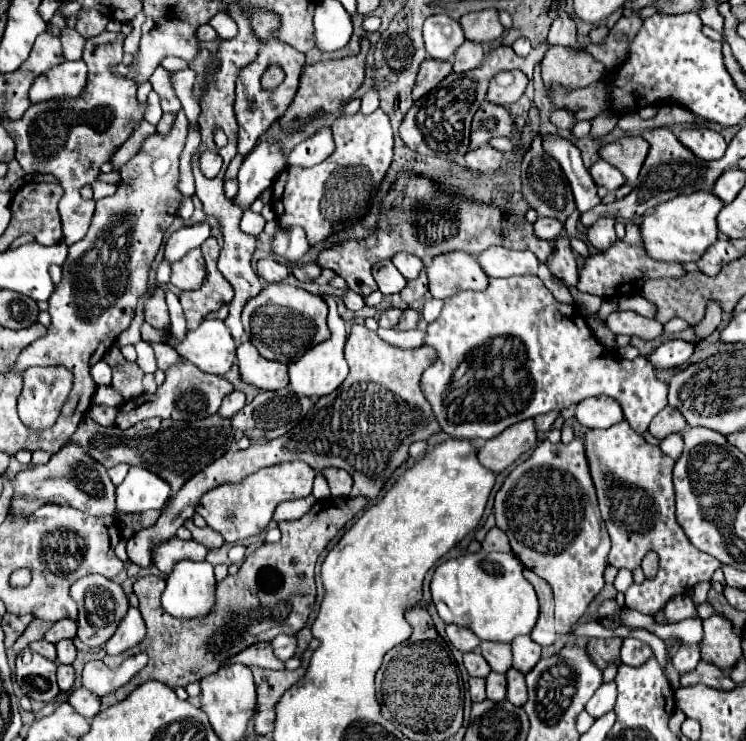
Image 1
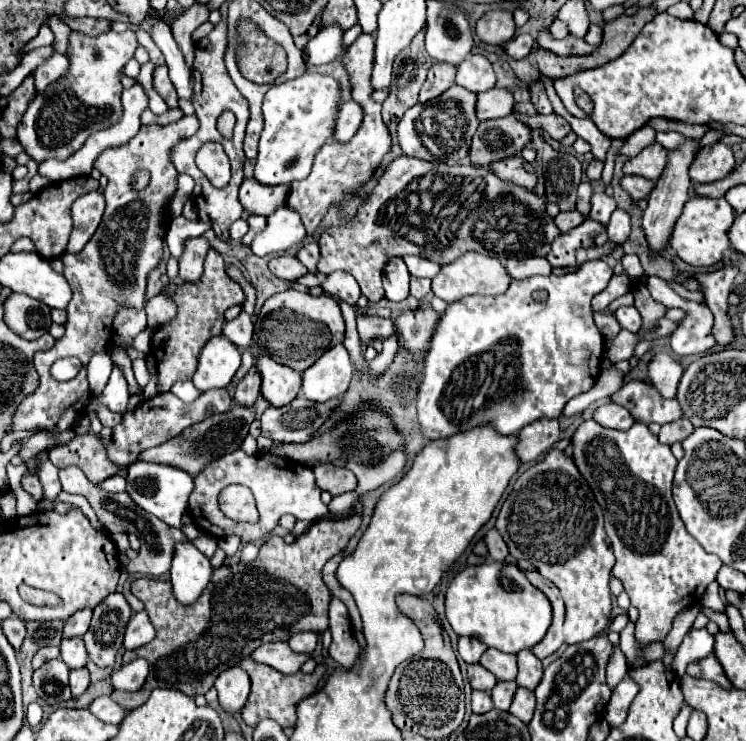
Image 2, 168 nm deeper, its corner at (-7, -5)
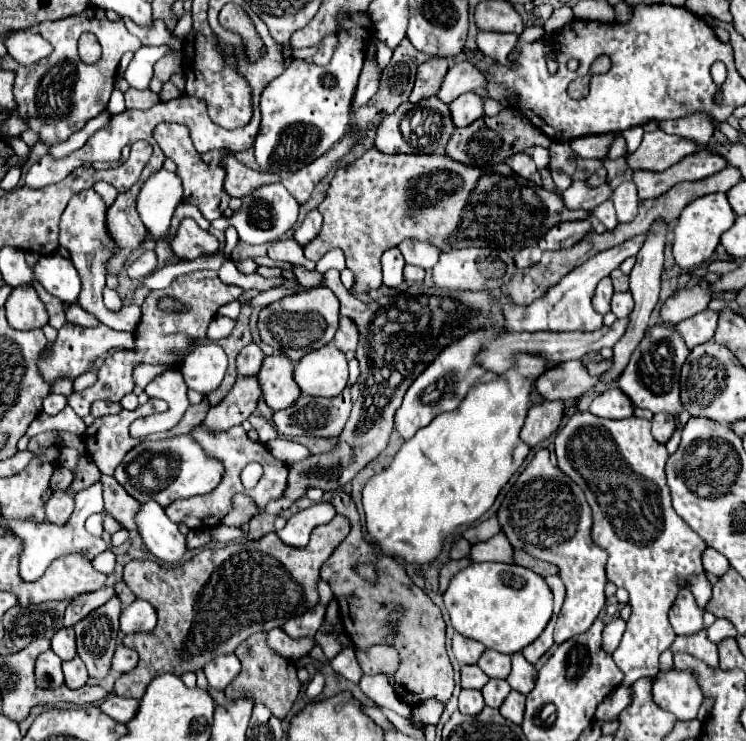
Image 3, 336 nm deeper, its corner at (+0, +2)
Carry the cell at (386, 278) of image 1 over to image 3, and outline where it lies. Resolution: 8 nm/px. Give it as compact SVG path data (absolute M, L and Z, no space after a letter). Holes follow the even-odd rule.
M397 247L385 251L381 263L383 263L383 285L399 287L403 283L403 267L405 267L401 251Z

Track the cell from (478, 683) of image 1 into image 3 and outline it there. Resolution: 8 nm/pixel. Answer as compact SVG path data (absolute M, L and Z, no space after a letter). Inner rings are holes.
M463 689L459 693L459 711L463 715L477 715L483 711L483 707L485 707L485 701L483 701L483 695L479 691Z

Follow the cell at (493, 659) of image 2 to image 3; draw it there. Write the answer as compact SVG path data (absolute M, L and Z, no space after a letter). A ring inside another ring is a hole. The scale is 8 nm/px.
M487 649L481 655L477 665L485 671L485 675L489 675L493 679L507 679L507 675L511 673L511 657L491 651L491 649Z

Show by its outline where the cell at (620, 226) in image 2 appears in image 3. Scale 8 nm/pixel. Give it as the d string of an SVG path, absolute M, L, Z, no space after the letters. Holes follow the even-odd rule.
M623 181L615 189L613 203L615 203L615 209L617 209L619 223L629 223L629 221L635 219L637 207L639 207L639 197L637 197L637 187L633 185L633 181Z

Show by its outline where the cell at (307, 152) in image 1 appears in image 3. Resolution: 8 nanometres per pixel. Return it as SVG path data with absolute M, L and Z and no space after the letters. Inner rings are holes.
M365 61L363 65L363 71L361 71L361 77L359 77L359 87L357 87L357 93L355 93L355 99L353 99L353 111L361 105L365 105L365 101L369 101L377 89L379 89L379 79L381 79L381 69L377 65L377 61Z

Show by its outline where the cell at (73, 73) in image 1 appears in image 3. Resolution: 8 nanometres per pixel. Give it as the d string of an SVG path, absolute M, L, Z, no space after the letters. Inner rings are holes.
M33 29L9 31L3 39L9 55L21 65L35 65L43 57L49 57L53 47Z

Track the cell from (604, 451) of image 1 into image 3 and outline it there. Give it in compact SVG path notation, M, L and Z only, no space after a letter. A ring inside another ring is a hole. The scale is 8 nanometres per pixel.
M575 411L565 427L557 433L553 445L559 469L585 491L587 503L593 509L591 537L595 545L605 549L609 555L607 579L629 591L629 605L633 611L627 619L623 639L613 653L615 663L625 673L623 685L633 685L643 675L655 677L659 673L659 655L669 649L677 637L669 625L667 613L677 593L687 585L689 575L703 571L701 553L705 551L705 541L701 541L693 529L689 529L689 525L675 513L671 505L671 493L665 481L665 463L669 453L665 445L651 437L651 421L639 417L613 421L595 417L589 411Z

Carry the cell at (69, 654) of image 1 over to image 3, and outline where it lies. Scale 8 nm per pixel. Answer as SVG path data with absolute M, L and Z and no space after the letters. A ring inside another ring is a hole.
M63 627L59 629L53 639L51 639L51 649L63 659L69 661L77 655L77 647L75 647L75 633L71 627Z

